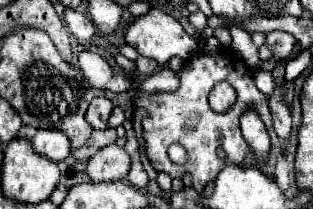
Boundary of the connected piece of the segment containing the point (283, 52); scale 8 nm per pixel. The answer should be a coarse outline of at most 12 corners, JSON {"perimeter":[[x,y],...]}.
{"perimeter":[[269,32],[267,44],[275,58],[283,60],[293,52],[297,38],[287,32]]}

